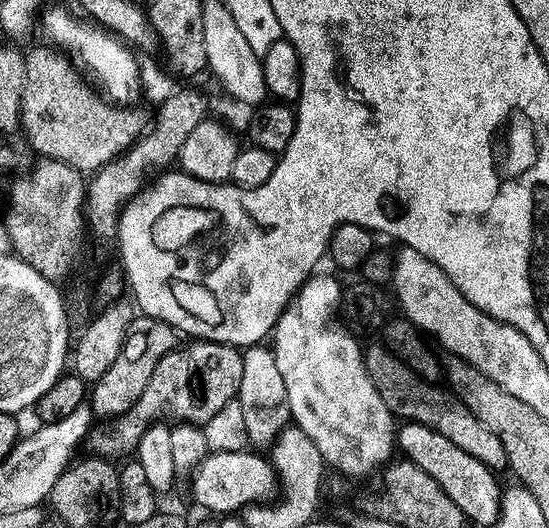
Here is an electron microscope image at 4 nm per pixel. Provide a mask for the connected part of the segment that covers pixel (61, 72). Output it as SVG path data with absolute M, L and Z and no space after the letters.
M47 48L36 49L26 57L28 84L20 112L23 132L31 150L41 153L44 156L41 158L66 163L85 175L95 175L148 133L150 119L140 107L117 107L99 92L88 90L76 74L77 66L63 52Z

